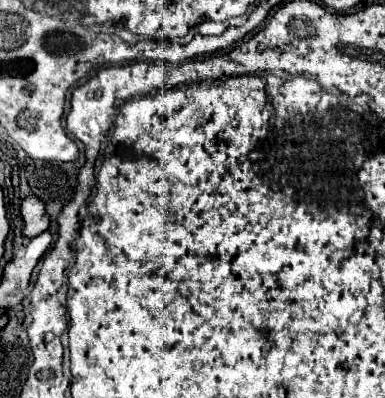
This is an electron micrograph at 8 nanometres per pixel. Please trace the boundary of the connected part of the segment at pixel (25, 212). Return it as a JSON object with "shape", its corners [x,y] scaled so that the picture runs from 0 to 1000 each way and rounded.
{"shape":[[[73,492],[57,518],[57,553],[62,553],[62,573],[57,573],[57,593],[68,598],[88,598],[99,588],[109,588],[114,578],[125,578],[125,563],[130,563],[130,548],[114,528],[114,513],[88,497],[88,492]]]}

